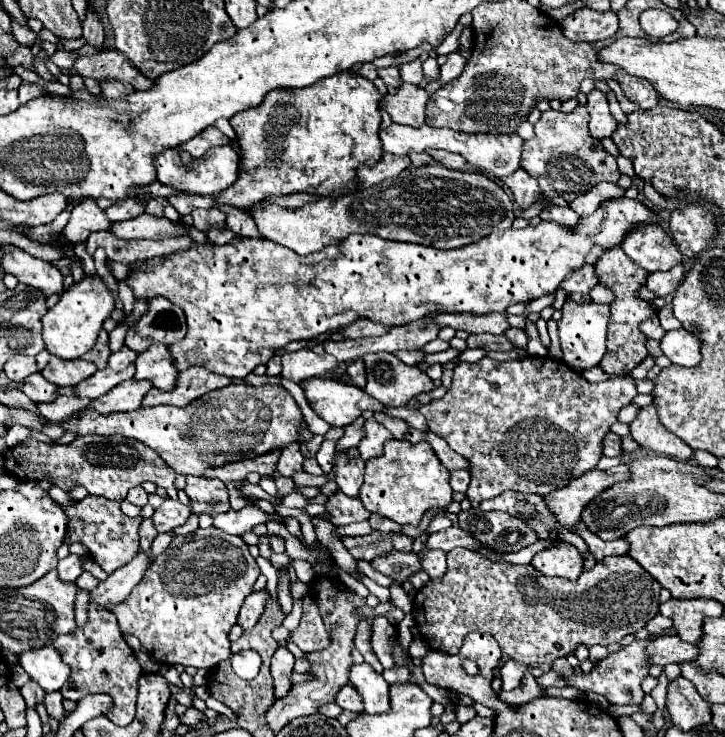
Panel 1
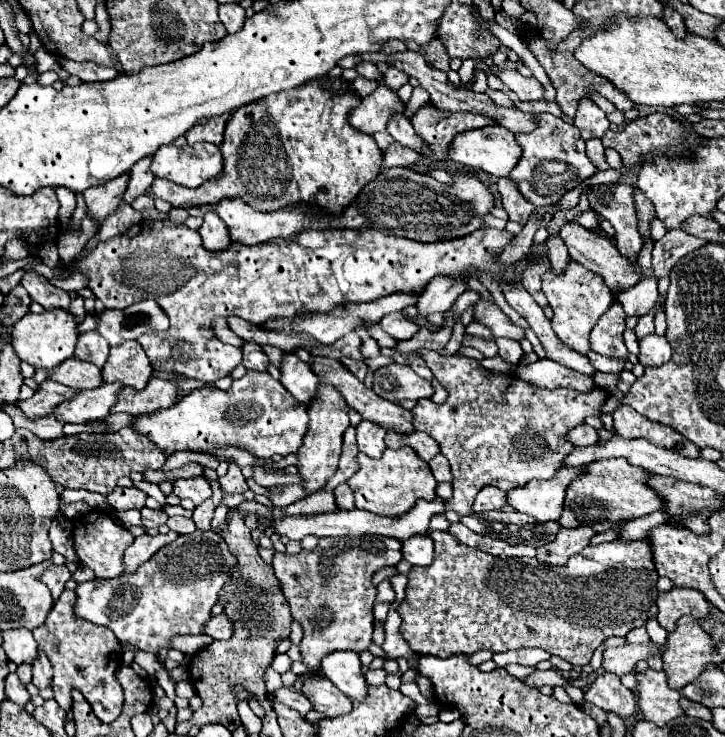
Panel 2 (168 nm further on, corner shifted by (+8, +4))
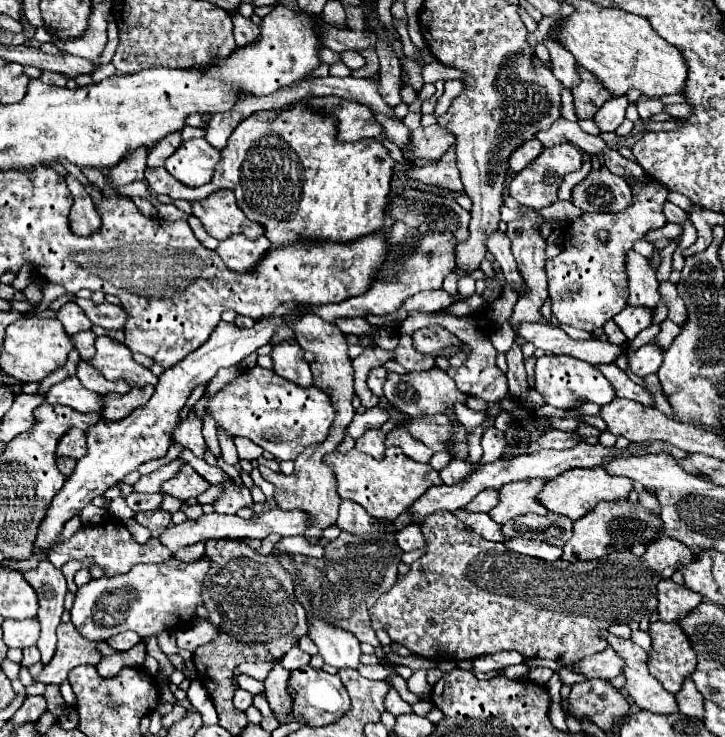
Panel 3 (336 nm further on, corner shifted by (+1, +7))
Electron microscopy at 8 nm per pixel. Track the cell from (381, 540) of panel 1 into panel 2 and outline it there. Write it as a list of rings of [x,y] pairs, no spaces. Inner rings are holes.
[[[363,535],[363,537],[325,537],[319,541],[315,551],[301,551],[297,555],[289,553],[275,553],[273,557],[273,571],[281,581],[283,593],[291,605],[293,617],[303,625],[303,639],[299,643],[301,661],[309,667],[307,673],[297,675],[293,691],[301,691],[303,679],[323,677],[321,659],[331,651],[365,651],[369,647],[373,635],[373,603],[377,589],[371,585],[371,575],[387,565],[397,565],[401,555],[403,543],[399,539],[381,537],[381,535]]]

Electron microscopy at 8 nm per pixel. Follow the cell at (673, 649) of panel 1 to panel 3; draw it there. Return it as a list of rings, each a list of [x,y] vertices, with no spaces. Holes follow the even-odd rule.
[[[606,646],[602,652],[594,656],[586,656],[586,660],[576,662],[574,672],[586,676],[586,680],[594,680],[594,678],[612,680],[622,672],[622,668],[624,668],[622,658],[618,658],[618,654],[610,650],[610,646]]]

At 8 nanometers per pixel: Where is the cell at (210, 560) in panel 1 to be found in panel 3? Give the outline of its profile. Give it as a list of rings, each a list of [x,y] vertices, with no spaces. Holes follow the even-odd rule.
[[[170,558],[164,564],[138,564],[122,576],[90,580],[76,592],[70,622],[86,640],[94,642],[106,642],[126,630],[134,630],[142,638],[166,630],[180,630],[188,624],[184,614],[194,614],[194,608],[202,604],[200,588],[210,566],[210,560],[202,558],[196,562],[178,562]]]

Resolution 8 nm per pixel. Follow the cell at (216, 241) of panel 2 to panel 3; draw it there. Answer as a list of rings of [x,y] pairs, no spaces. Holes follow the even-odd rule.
[[[234,234],[228,240],[222,240],[218,246],[218,256],[234,272],[252,272],[258,266],[258,260],[266,256],[270,242],[266,236],[258,240],[246,240],[242,234]]]

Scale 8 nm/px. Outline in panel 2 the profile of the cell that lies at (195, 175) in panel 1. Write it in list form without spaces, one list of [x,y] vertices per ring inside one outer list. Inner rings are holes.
[[[213,143],[195,145],[163,145],[157,149],[151,161],[151,173],[159,179],[179,183],[183,187],[201,187],[207,179],[217,177],[223,171],[221,151]]]

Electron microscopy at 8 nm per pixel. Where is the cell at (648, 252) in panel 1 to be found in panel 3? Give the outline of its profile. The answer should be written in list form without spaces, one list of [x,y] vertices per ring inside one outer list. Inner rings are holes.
[[[602,166],[592,170],[580,184],[572,188],[572,204],[584,212],[618,212],[632,204],[632,190],[622,176],[614,176],[606,166]]]

